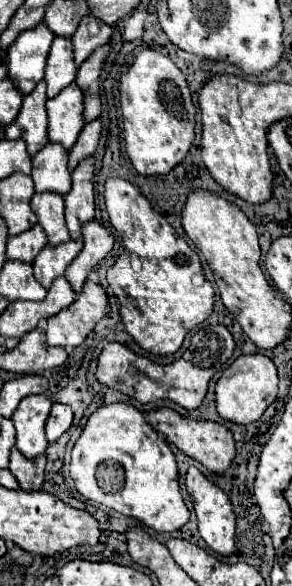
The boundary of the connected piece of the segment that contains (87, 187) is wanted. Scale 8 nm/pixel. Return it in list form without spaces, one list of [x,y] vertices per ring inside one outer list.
[[[84,159],[72,171],[72,189],[66,201],[66,225],[72,239],[82,237],[82,225],[94,219],[94,159]]]

